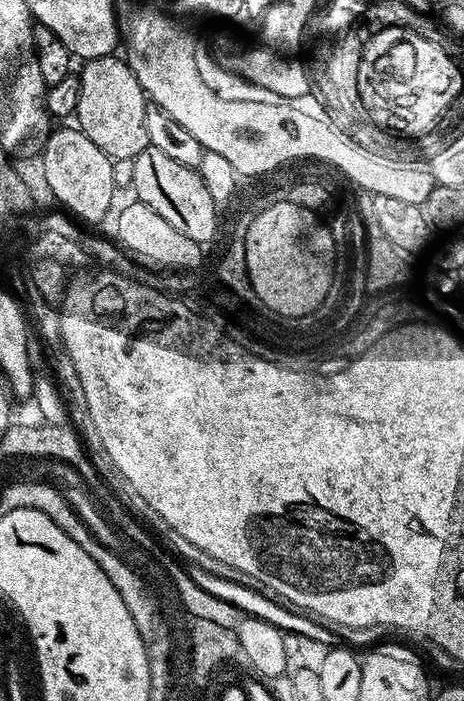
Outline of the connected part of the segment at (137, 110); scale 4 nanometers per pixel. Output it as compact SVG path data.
M113 54L103 56L97 60L87 61L80 72L80 93L74 96L74 116L76 112L75 123L81 132L98 146L112 161L118 159L135 160L142 150L146 150L148 139L146 138L146 110L150 107L140 83L134 78L132 72L128 69L127 63L123 59L119 60L119 55Z

